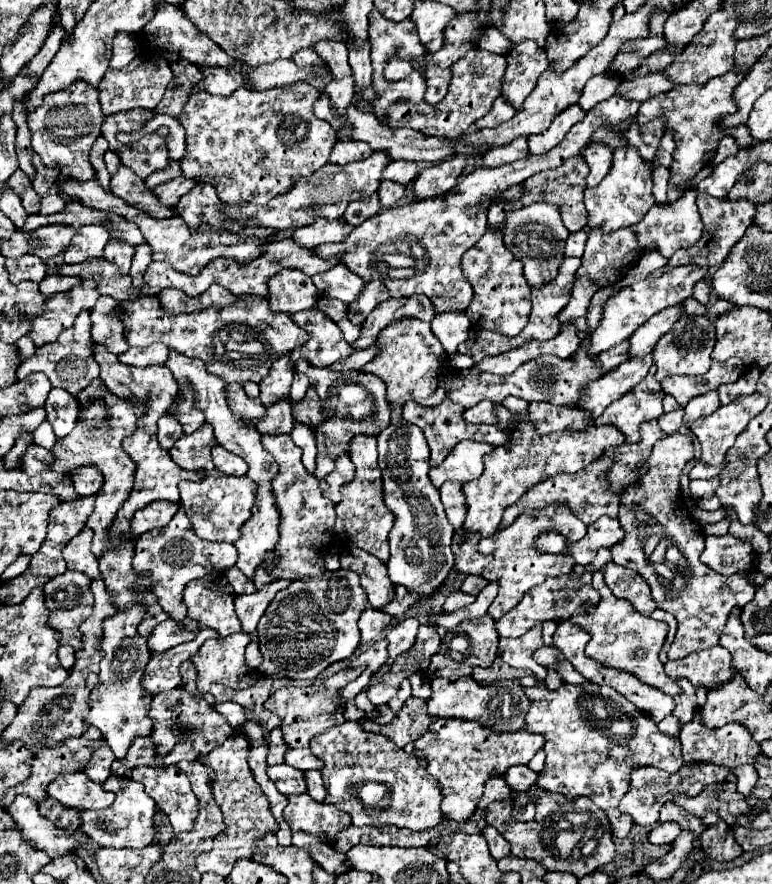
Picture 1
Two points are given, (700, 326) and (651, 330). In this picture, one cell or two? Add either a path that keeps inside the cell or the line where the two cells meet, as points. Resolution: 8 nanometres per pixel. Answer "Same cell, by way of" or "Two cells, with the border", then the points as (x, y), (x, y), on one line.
Two cells, with the border (652, 354), (658, 341), (666, 333), (669, 333), (682, 317), (688, 315)

